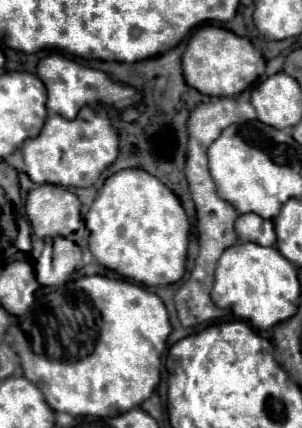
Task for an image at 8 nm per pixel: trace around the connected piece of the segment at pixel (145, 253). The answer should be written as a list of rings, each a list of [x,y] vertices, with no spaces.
[[[123,169],[111,175],[99,189],[97,199],[93,201],[89,213],[85,215],[85,226],[90,232],[89,249],[93,257],[103,267],[117,271],[119,275],[135,283],[141,283],[147,287],[171,285],[171,283],[177,283],[185,275],[189,219],[177,195],[165,183],[161,183],[157,177],[149,175],[143,169]]]

